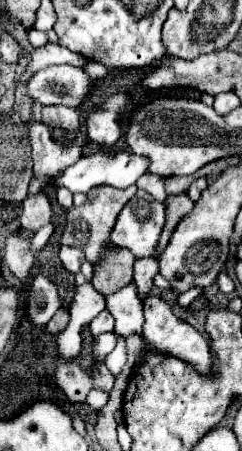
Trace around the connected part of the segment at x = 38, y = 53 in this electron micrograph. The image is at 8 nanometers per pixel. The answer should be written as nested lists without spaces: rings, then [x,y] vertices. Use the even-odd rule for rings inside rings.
[[[48,43],[46,47],[34,49],[34,53],[30,55],[30,63],[21,75],[21,83],[29,80],[36,71],[50,67],[50,65],[56,65],[56,63],[68,63],[68,65],[74,65],[74,67],[84,67],[88,63],[88,59],[82,57],[82,55],[76,55],[74,51],[64,49],[56,43]]]

